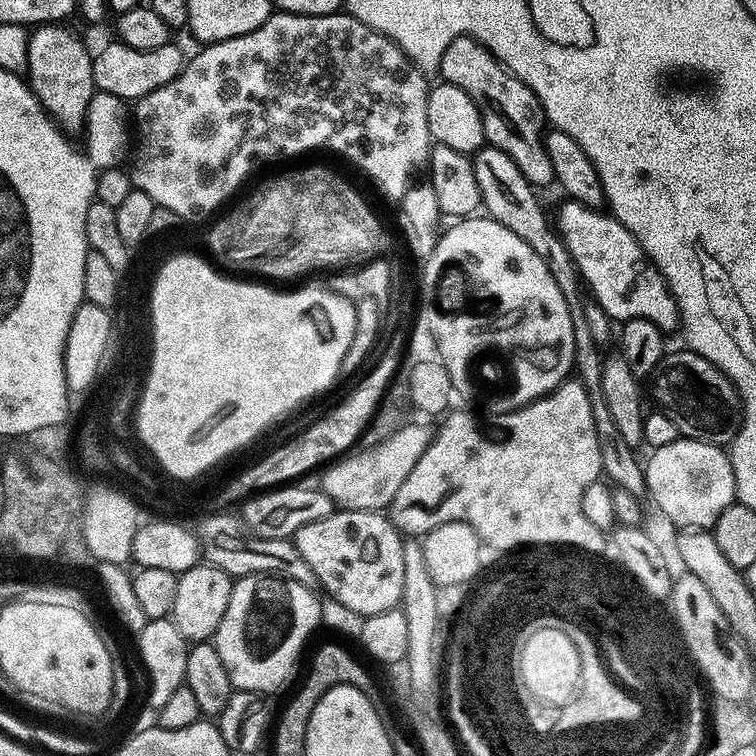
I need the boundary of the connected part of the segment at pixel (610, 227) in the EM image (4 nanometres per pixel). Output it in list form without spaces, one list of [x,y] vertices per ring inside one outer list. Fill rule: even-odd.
[[[569,199],[567,203],[560,208],[558,231],[565,246],[570,250],[583,287],[590,293],[591,299],[596,300],[609,319],[619,322],[621,325],[629,324],[631,320],[645,320],[654,322],[654,326],[658,326],[665,334],[671,334],[676,327],[679,329],[682,324],[680,308],[676,305],[672,289],[668,287],[663,274],[657,270],[656,263],[646,254],[646,250],[640,245],[638,238],[634,234],[630,234],[630,230],[626,230],[626,226],[622,226],[622,222],[618,222],[611,214],[587,208],[578,200]]]

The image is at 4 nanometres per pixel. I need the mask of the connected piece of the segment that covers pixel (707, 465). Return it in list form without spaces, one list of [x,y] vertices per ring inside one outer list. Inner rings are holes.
[[[681,438],[675,440],[670,446],[662,446],[661,448],[655,449],[651,453],[652,457],[646,461],[646,477],[647,477],[647,493],[652,496],[651,501],[662,510],[666,510],[673,522],[680,530],[712,530],[715,529],[716,524],[722,518],[722,514],[726,514],[726,510],[731,508],[733,504],[737,503],[736,498],[736,475],[734,474],[734,466],[732,465],[732,457],[721,445],[709,444],[707,440],[702,440],[699,438],[691,438],[692,440],[687,440],[687,438]]]

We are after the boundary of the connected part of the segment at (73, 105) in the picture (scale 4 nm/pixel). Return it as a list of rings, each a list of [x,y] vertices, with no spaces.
[[[50,24],[37,27],[29,35],[26,80],[45,112],[69,137],[76,138],[85,131],[88,111],[98,89],[94,82],[93,53],[88,53],[87,46],[68,28]]]

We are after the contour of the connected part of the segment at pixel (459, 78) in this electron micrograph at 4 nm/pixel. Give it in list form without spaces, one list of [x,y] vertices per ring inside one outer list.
[[[470,36],[458,38],[450,50],[446,50],[446,58],[442,58],[438,76],[443,83],[458,86],[470,94],[484,119],[485,141],[508,154],[533,188],[543,190],[557,183],[556,163],[544,145],[546,119],[542,105],[530,86],[512,75],[489,48]]]

